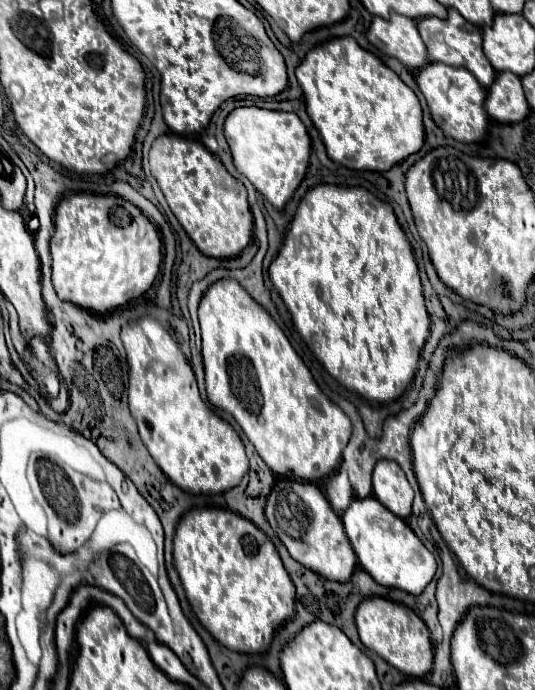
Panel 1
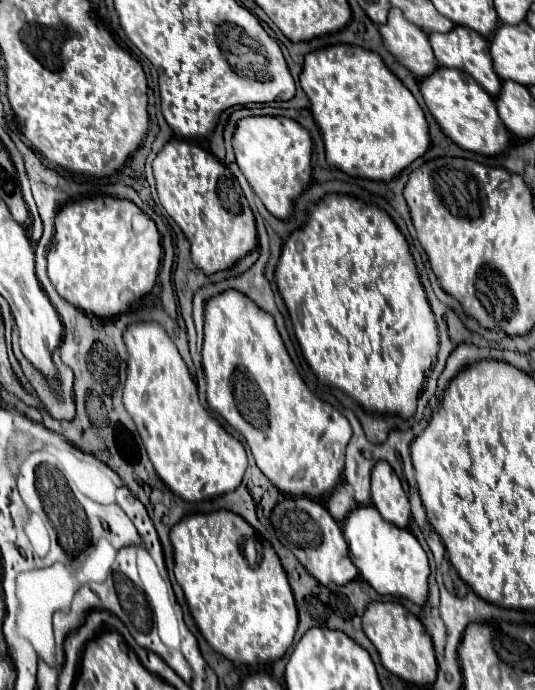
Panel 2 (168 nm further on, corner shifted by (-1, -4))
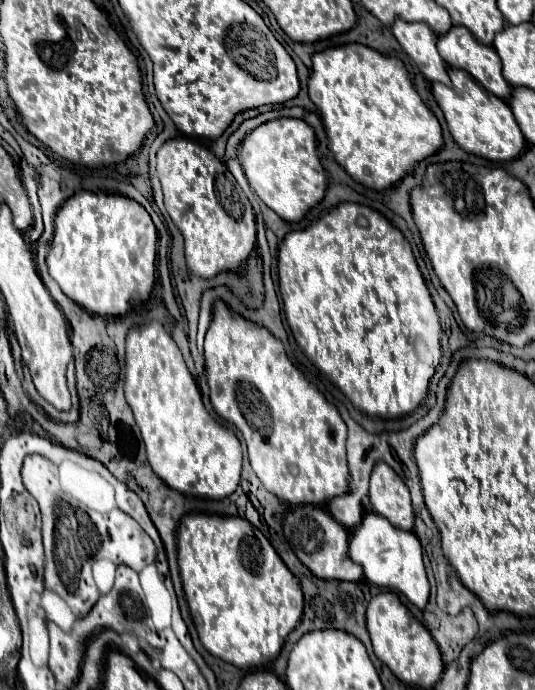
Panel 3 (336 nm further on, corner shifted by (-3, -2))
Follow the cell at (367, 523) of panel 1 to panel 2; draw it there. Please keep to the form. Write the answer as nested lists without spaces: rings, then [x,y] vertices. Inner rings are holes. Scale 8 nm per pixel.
[[[358,507],[344,521],[344,537],[348,553],[358,567],[364,581],[368,581],[378,593],[406,597],[416,605],[424,605],[428,597],[428,557],[418,539],[408,529],[398,529],[382,519],[374,507]]]

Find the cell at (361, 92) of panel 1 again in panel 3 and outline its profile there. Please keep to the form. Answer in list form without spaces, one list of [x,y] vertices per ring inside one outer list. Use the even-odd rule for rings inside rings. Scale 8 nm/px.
[[[360,43],[314,53],[308,93],[324,121],[328,149],[334,153],[336,161],[354,181],[370,189],[388,189],[390,185],[398,183],[406,173],[410,173],[418,161],[430,157],[442,147],[442,131],[438,119],[424,105],[424,101],[412,87],[408,71],[396,57],[386,57]]]

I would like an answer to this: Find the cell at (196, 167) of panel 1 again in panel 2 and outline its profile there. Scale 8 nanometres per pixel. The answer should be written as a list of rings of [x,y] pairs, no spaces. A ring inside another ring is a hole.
[[[174,137],[156,155],[152,169],[160,203],[184,231],[190,241],[192,263],[204,271],[204,275],[230,269],[256,247],[258,239],[252,209],[234,175],[212,153]]]

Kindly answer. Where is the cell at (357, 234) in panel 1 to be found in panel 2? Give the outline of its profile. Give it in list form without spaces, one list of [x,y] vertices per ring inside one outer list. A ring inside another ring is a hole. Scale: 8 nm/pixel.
[[[348,195],[322,197],[308,223],[284,243],[276,285],[288,307],[302,355],[322,383],[348,393],[366,411],[394,413],[402,419],[414,415],[426,371],[436,361],[438,327],[408,243],[386,211]]]

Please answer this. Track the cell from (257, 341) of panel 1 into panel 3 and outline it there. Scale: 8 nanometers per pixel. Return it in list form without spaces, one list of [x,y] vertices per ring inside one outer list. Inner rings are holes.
[[[216,301],[204,341],[204,357],[210,403],[222,419],[236,425],[244,435],[250,465],[268,491],[292,505],[322,505],[348,491],[346,423],[338,409],[292,365],[280,339],[276,339],[264,325],[252,323],[240,313],[234,313],[224,301]]]

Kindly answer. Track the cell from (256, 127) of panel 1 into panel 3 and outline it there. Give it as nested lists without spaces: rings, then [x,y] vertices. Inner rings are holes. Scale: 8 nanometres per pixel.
[[[272,119],[250,131],[238,145],[238,159],[250,187],[284,221],[300,221],[326,193],[326,173],[316,157],[314,129],[302,119]]]

